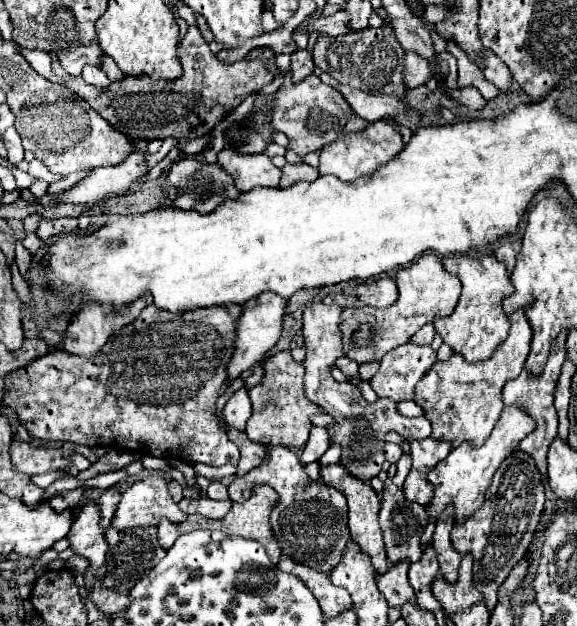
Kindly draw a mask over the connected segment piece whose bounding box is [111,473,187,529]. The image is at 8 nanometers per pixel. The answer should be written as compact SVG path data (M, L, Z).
M155 473L141 481L135 481L121 493L121 501L117 505L111 525L117 529L159 525L163 517L173 523L181 523L187 519L187 513L183 513L179 505L171 499L167 481Z

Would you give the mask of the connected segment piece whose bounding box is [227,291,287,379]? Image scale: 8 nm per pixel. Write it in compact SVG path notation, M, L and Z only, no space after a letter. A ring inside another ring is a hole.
M265 291L263 295L257 295L253 299L249 299L249 303L243 305L243 313L241 313L239 325L237 325L235 353L227 367L229 379L237 379L245 369L251 369L255 363L259 363L265 357L265 353L279 341L281 331L283 331L285 307L287 307L287 299L283 299L281 295L277 295L273 291Z

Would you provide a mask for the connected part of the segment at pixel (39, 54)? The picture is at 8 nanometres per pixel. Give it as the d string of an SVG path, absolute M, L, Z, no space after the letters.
M18 46L17 49L25 57L31 67L33 67L33 69L39 73L39 75L49 79L49 81L53 83L59 83L64 87L67 86L63 77L52 74L51 58L47 52L41 50L26 49L20 46Z

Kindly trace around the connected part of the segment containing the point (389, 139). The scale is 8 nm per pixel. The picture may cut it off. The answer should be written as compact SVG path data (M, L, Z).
M375 121L371 123L369 131L363 131L363 135L347 135L347 137L341 137L337 143L325 145L319 153L321 155L319 175L335 175L341 181L351 183L359 177L373 175L381 165L387 165L401 149L403 149L401 133L385 121Z

